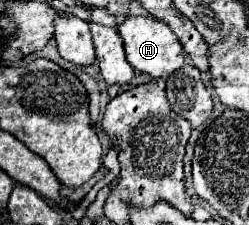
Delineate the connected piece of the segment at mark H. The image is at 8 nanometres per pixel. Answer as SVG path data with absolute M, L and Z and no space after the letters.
M128 17L122 25L116 27L116 31L122 37L128 63L132 65L134 71L148 73L150 77L158 79L158 77L168 77L170 73L174 73L176 69L180 69L186 63L186 53L182 49L182 43L174 37L172 29L160 19Z

